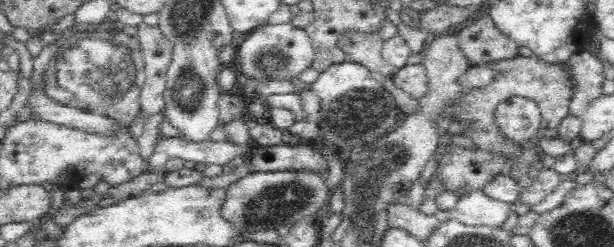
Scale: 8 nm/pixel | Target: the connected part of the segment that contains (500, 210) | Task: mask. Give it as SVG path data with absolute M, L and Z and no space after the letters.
M473 190L459 197L454 209L441 212L441 222L455 219L467 226L483 225L501 229L512 213L510 204L489 198L481 190Z

